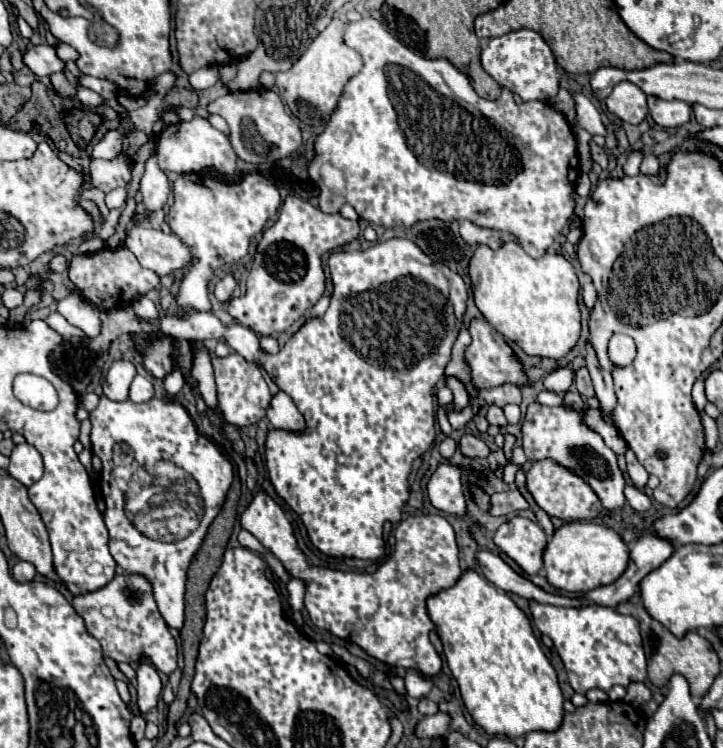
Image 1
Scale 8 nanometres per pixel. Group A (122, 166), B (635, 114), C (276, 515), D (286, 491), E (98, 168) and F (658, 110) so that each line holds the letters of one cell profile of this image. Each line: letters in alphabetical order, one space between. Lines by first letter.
A E
B
C
D
F

